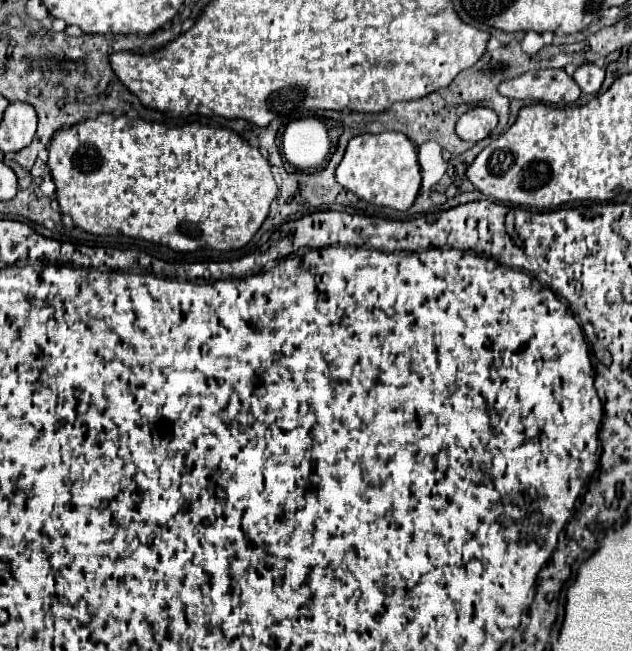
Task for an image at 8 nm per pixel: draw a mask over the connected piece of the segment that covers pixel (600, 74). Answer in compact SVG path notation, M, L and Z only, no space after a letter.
M582 64L574 72L574 80L584 94L598 94L598 90L604 82L604 68L598 68L594 64Z

